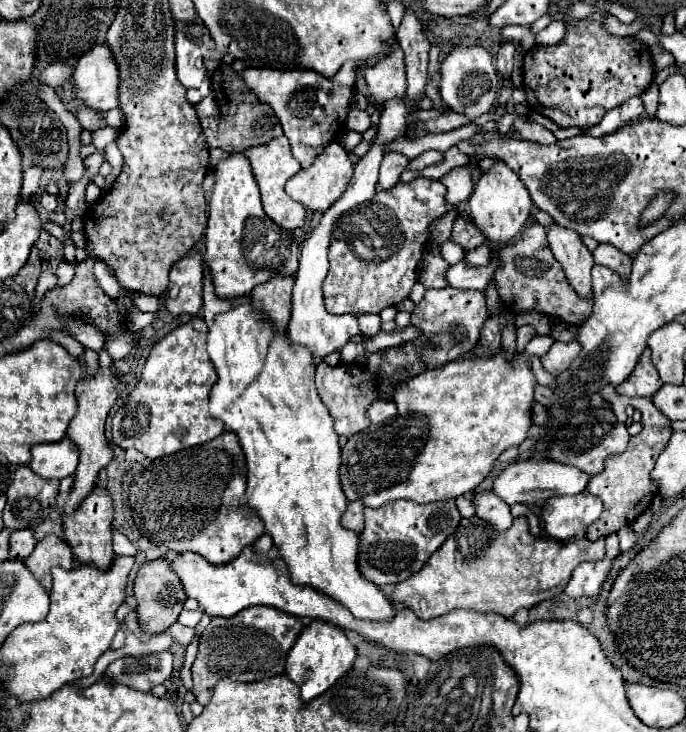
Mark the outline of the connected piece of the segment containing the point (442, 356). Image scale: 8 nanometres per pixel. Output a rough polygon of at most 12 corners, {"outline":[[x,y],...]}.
{"outline":[[426,290],[412,324],[426,368],[472,352],[488,318],[476,290]]}

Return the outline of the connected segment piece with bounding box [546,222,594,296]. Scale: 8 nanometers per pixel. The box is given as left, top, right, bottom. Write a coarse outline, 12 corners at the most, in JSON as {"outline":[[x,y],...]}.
{"outline":[[546,228],[554,258],[580,296],[590,296],[590,250],[580,234]]}

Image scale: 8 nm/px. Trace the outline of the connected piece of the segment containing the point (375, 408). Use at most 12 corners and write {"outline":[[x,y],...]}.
{"outline":[[374,400],[368,406],[370,422],[378,424],[396,414],[390,400]]}

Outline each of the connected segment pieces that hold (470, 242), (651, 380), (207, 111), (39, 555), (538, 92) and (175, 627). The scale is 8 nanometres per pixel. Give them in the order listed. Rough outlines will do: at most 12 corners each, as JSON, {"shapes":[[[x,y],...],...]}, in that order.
{"shapes":[[[460,216],[454,222],[450,240],[464,250],[474,248],[480,232],[468,218]],[[646,348],[628,380],[616,390],[624,396],[654,396],[660,374]],[[212,96],[196,104],[196,112],[202,116],[214,116],[218,104]],[[50,534],[24,564],[50,592],[50,570],[70,570],[72,550]],[[570,20],[524,54],[532,110],[590,128],[654,80],[646,44]],[[180,622],[168,632],[184,648],[194,640],[194,628]]]}

